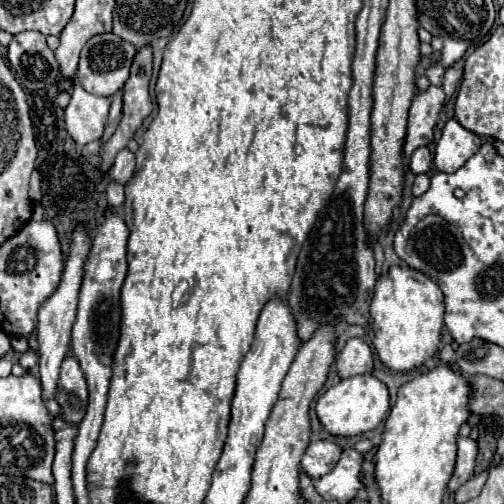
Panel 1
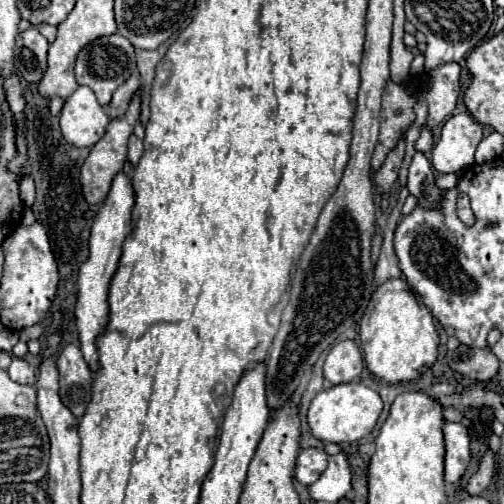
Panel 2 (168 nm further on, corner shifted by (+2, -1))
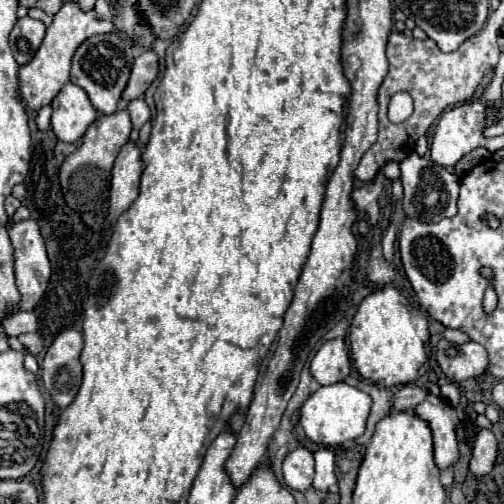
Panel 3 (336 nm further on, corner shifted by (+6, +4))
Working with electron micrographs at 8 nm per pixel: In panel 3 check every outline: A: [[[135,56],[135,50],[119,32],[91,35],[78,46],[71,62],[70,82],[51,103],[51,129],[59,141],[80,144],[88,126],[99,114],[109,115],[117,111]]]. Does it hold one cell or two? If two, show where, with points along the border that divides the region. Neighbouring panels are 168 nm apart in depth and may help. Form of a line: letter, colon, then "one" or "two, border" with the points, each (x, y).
A: two, border (70, 82), (77, 84), (87, 94), (91, 104), (99, 113)

